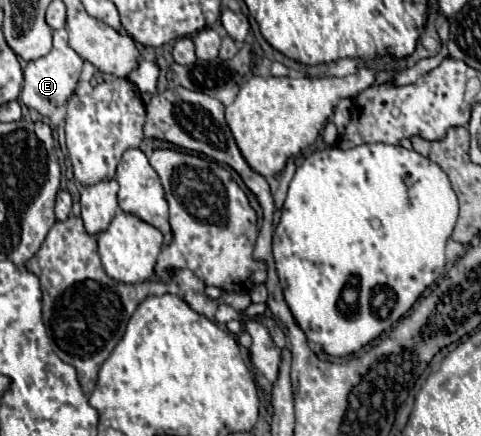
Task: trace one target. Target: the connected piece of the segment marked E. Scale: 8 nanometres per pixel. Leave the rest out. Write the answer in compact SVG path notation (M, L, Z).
M58 29L52 33L54 45L52 51L46 57L40 57L36 61L30 61L24 69L24 87L20 93L20 101L28 107L28 109L36 109L40 115L52 115L56 107L64 105L78 83L80 71L82 71L82 59L76 55L76 51L68 45L68 33L66 29Z

